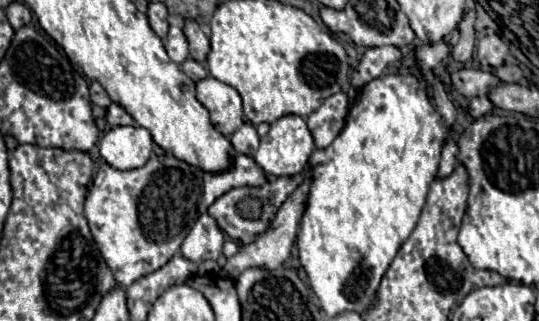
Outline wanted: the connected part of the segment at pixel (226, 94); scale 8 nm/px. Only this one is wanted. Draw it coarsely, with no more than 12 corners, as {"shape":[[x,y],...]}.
{"shape":[[207,76],[197,100],[213,126],[231,136],[243,124],[235,88]]}

